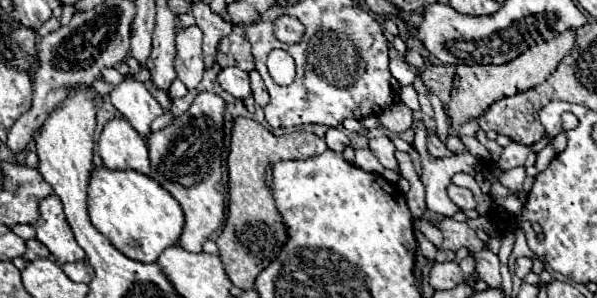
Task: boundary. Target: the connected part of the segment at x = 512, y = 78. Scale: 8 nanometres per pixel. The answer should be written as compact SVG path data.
M569 30L569 32L559 34L555 40L549 40L547 44L537 44L535 48L529 48L523 56L517 56L515 60L501 66L465 66L465 64L457 66L451 100L445 112L449 124L453 128L459 128L467 120L479 118L493 102L539 86L555 72L559 62L571 52L573 44L575 44L575 32Z

